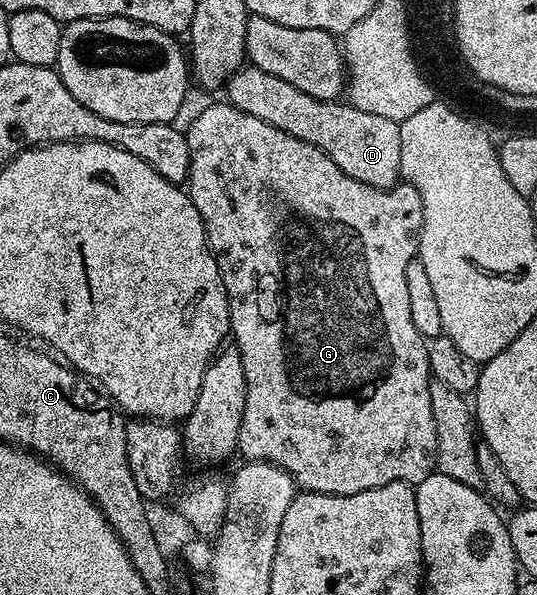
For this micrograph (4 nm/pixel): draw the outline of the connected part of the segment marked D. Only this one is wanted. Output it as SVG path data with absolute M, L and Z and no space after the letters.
M244 66L231 75L225 85L226 99L237 110L245 114L253 114L253 118L261 118L261 122L269 122L269 126L277 126L277 130L285 130L293 138L301 138L301 142L309 142L317 146L349 178L357 178L357 182L365 182L374 188L393 188L400 179L401 173L401 134L400 121L381 118L378 114L365 114L365 110L357 110L350 102L336 102L334 100L318 100L305 90L297 90L289 82L281 82L281 78L273 78L273 74L265 74L265 70L254 66Z

